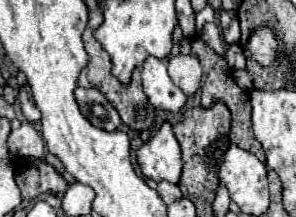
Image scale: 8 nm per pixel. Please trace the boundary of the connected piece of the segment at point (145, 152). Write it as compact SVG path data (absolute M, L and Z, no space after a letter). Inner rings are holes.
M164 123L158 133L136 151L136 155L142 175L146 179L154 179L156 183L178 183L182 173L180 145L172 133L170 123Z

